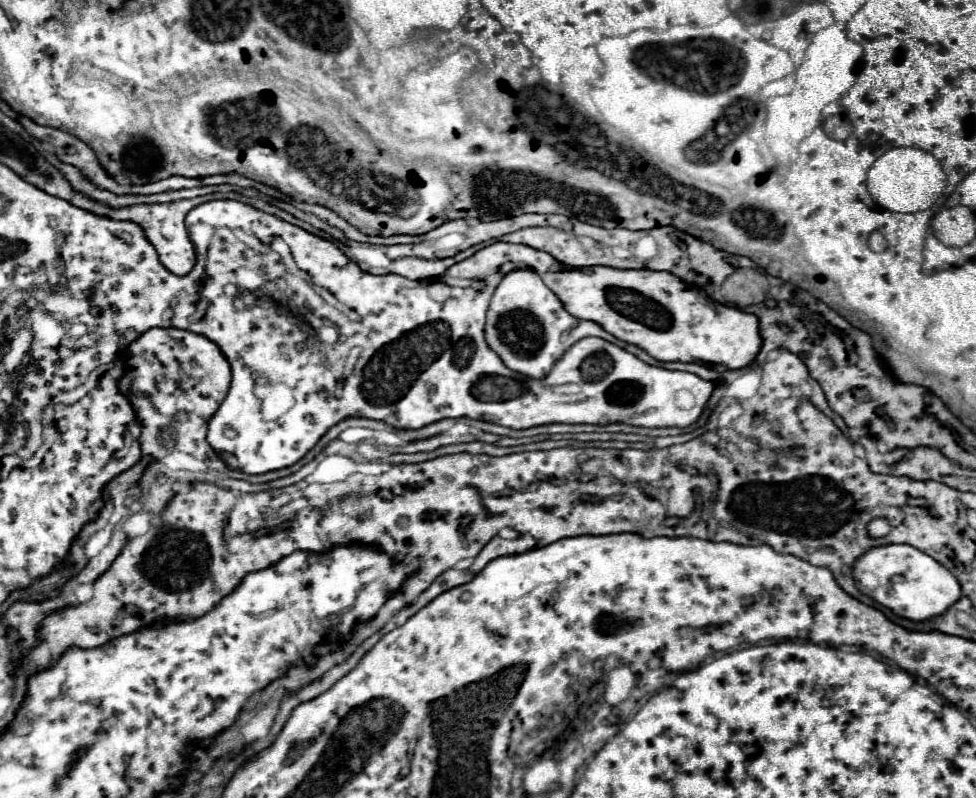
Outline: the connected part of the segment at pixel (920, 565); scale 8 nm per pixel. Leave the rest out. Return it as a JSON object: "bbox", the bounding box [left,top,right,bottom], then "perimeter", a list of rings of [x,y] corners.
{"bbox":[852,543,960,621],"perimeter":[[[892,543],[872,547],[858,557],[852,575],[856,587],[864,595],[876,599],[880,605],[892,609],[896,615],[912,621],[932,619],[960,599],[960,585],[956,577],[930,555],[922,553],[920,549],[914,549],[912,545]]]}

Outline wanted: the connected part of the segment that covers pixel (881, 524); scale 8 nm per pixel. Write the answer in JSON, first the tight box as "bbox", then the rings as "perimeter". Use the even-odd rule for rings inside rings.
{"bbox":[868,519,890,537],"perimeter":[[[874,519],[874,521],[870,521],[870,525],[868,525],[868,533],[870,533],[872,537],[882,537],[882,535],[886,535],[888,531],[890,531],[890,525],[888,525],[886,519]]]}

